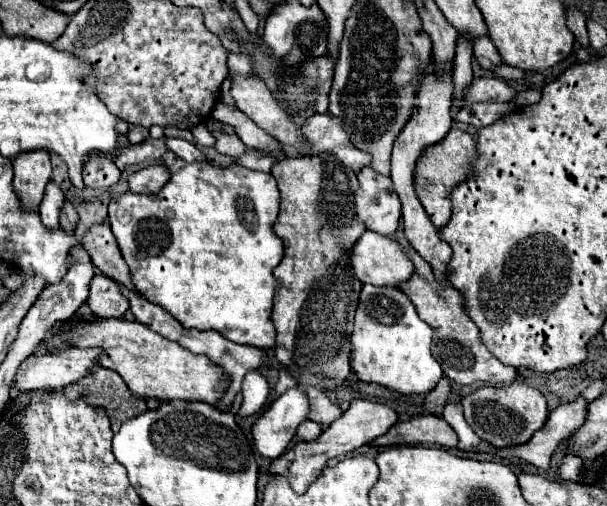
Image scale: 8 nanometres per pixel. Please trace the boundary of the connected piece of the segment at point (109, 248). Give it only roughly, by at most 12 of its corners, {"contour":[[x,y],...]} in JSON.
{"contour":[[108,223],[82,239],[94,267],[134,289]]}

